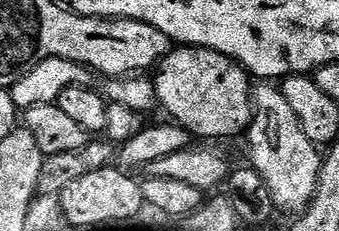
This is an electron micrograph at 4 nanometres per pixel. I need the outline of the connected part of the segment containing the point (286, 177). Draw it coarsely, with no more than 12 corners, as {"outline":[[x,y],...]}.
{"outline":[[280,87],[253,89],[251,167],[274,209],[313,200],[323,152]]}

